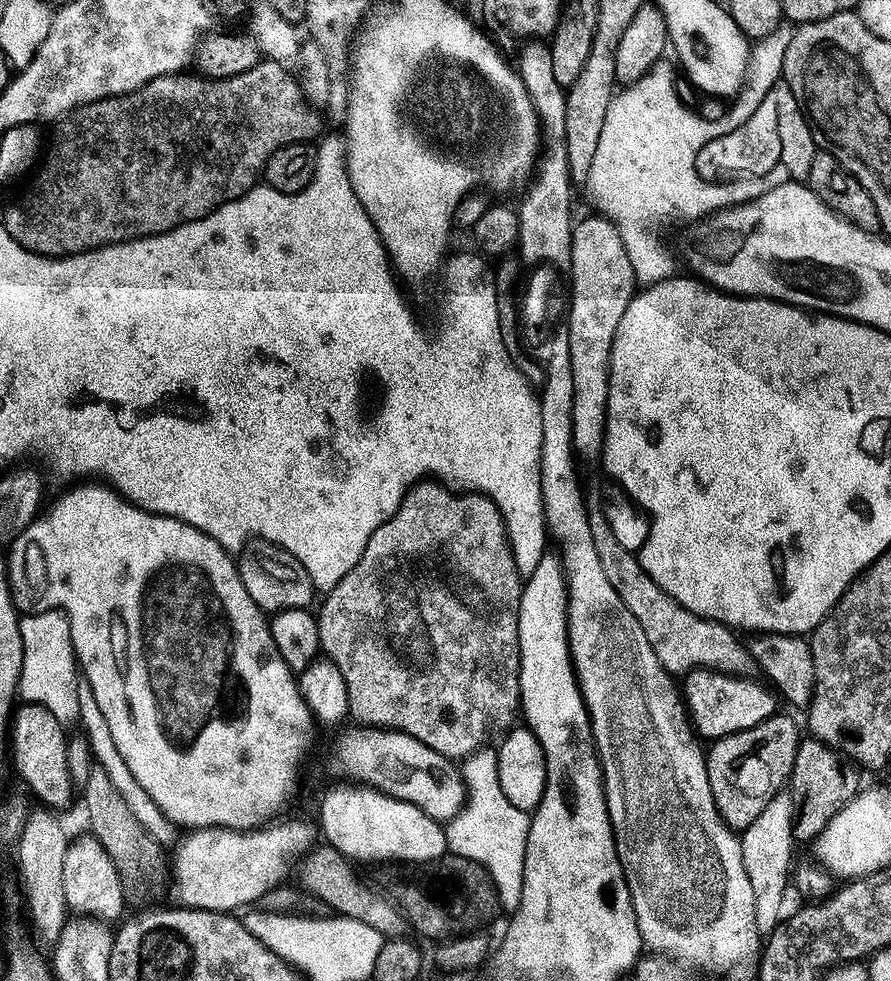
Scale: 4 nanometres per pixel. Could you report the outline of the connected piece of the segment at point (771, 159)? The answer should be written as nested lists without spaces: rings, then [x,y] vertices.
[[[775,84],[766,92],[766,96],[762,98],[758,109],[754,110],[754,114],[750,116],[740,127],[736,127],[734,131],[720,135],[712,142],[708,142],[706,146],[702,146],[702,150],[698,152],[698,158],[695,165],[698,166],[698,174],[703,178],[708,176],[708,168],[720,168],[732,175],[742,176],[762,176],[766,173],[777,169],[782,154],[782,145],[779,142],[778,131],[778,113],[782,95],[780,84]]]

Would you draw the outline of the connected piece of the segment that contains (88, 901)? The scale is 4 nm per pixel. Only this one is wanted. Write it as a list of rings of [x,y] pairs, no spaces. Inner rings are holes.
[[[83,834],[69,843],[66,858],[62,858],[62,894],[64,903],[73,913],[100,922],[116,922],[124,908],[124,884],[122,873],[105,850],[103,842],[91,834]]]

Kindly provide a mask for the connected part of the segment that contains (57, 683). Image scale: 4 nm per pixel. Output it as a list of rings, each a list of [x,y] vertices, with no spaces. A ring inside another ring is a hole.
[[[48,609],[23,615],[18,624],[21,645],[19,697],[21,695],[25,703],[40,704],[50,710],[65,728],[72,723],[75,725],[80,716],[80,680],[69,637],[68,617],[59,609]]]

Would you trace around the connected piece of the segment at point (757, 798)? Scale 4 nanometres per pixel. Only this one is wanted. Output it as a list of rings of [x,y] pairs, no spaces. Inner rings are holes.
[[[774,714],[758,726],[747,728],[711,741],[704,765],[712,791],[712,801],[725,824],[733,830],[746,829],[762,810],[766,809],[777,792],[785,787],[792,774],[794,754],[798,750],[802,733],[788,716]]]

